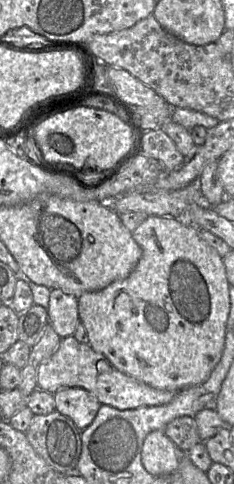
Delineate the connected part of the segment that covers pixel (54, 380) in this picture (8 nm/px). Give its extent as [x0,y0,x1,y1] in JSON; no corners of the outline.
[37,336,176,410]

